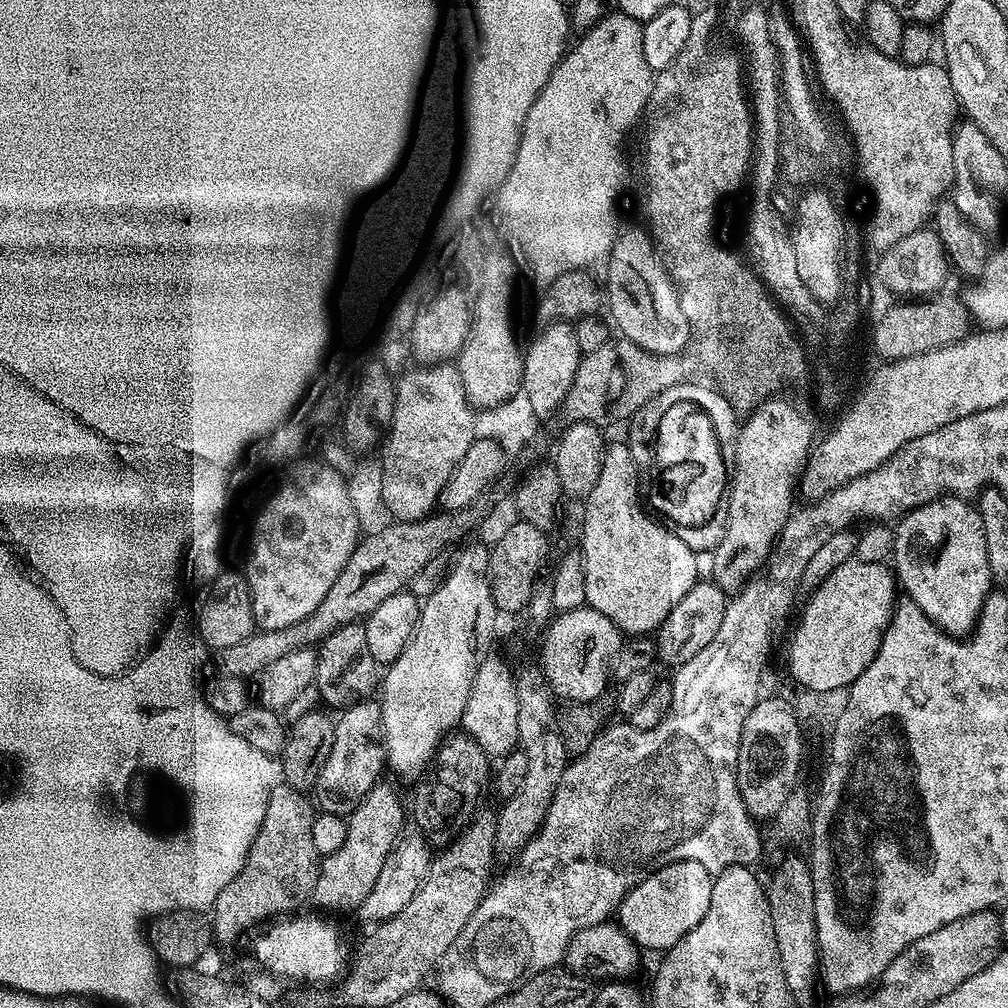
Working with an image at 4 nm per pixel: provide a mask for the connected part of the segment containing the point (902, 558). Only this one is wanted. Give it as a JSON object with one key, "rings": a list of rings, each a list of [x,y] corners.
{"rings":[[[940,496],[905,512],[894,528],[892,556],[899,587],[908,591],[907,599],[920,607],[940,631],[963,638],[975,628],[994,581],[990,562],[986,562],[982,518],[967,499]]]}

